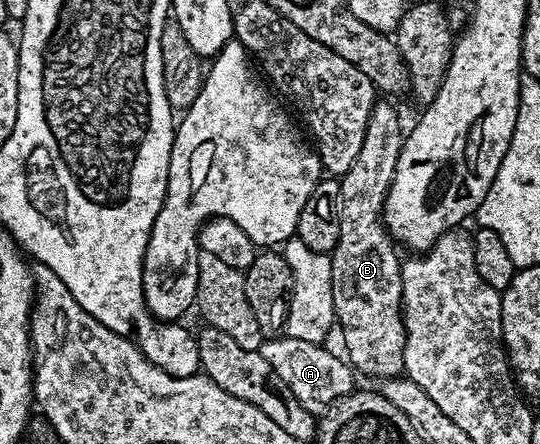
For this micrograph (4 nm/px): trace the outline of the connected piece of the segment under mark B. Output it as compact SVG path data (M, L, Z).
M383 101L376 102L375 107L371 110L369 121L365 125L365 141L361 141L361 153L357 153L357 161L353 161L353 165L349 165L347 172L339 179L339 220L341 221L341 237L337 237L337 245L334 251L330 252L332 261L332 291L333 291L333 305L335 306L335 320L338 330L343 330L343 347L347 350L345 352L345 359L347 363L360 376L372 375L375 381L382 381L384 379L393 379L404 374L403 369L403 350L405 349L405 341L407 340L407 330L403 324L403 268L401 266L401 255L398 255L397 244L392 239L390 233L387 231L387 224L383 222L383 206L387 200L387 194L391 188L391 182L395 179L395 170L397 169L397 161L399 154L403 148L403 140L405 138L405 126L399 120L399 115L395 112L395 107L391 103L383 103Z

